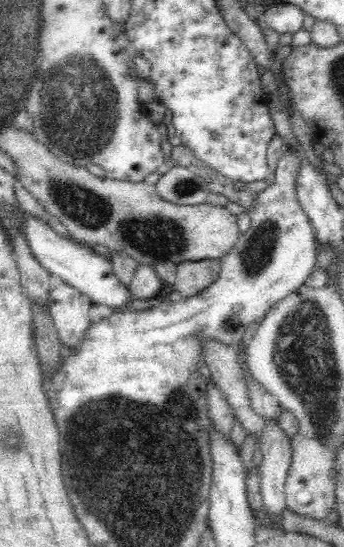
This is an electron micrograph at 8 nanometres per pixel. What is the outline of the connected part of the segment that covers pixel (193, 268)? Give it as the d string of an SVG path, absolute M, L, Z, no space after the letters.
M220 260L185 261L176 266L173 288L184 297L205 290L220 273Z

